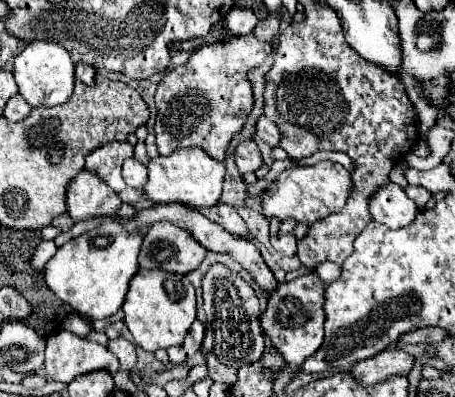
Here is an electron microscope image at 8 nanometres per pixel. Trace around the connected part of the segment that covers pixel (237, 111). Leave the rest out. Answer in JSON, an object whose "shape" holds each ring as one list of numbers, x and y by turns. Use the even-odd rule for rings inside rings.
{"shape":[[254,34,232,36,228,42,216,42,192,52,186,64,170,70,156,90,156,144,160,154,172,154,174,148,202,146,212,158,224,160,230,140,242,130,252,112,254,96,248,72,262,64,272,52,272,42,262,42]]}

